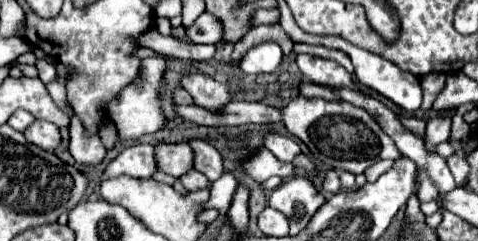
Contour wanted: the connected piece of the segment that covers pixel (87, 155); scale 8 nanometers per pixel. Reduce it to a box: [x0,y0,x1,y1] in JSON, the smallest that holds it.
[69,113,107,165]

